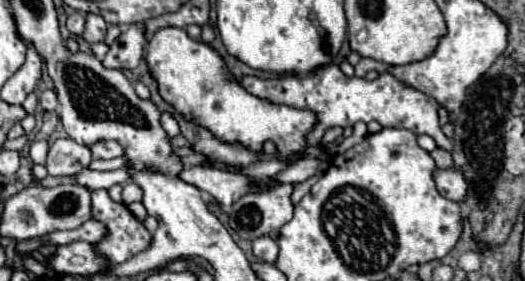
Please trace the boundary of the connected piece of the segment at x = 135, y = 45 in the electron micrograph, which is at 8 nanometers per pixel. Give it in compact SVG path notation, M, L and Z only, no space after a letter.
M130 24L130 28L110 46L102 64L106 68L132 70L140 64L140 60L144 56L144 48L146 48L144 24Z

